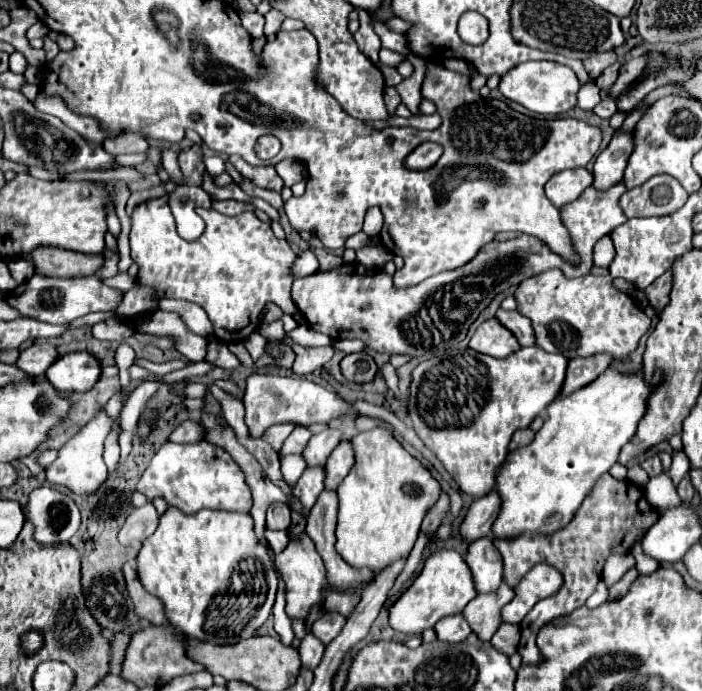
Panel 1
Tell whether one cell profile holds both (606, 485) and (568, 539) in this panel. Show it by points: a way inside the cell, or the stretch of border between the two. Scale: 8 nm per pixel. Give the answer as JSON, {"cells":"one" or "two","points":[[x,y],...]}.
{"cells":"one","points":[[595,521]]}

